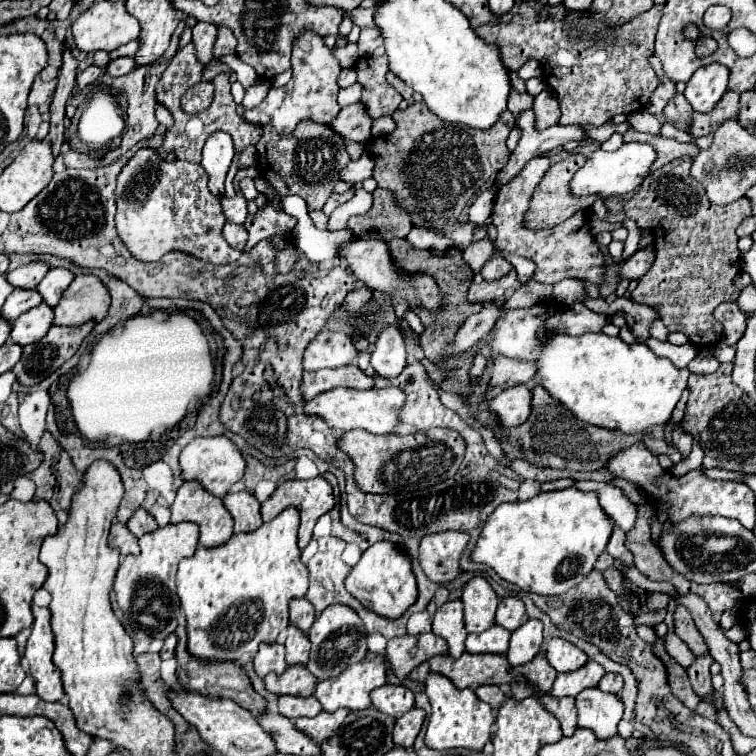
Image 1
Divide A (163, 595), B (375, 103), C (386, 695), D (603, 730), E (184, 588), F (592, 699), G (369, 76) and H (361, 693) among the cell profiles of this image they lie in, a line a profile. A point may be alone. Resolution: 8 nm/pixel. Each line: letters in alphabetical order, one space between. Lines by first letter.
A
B G
C
D F
E
H

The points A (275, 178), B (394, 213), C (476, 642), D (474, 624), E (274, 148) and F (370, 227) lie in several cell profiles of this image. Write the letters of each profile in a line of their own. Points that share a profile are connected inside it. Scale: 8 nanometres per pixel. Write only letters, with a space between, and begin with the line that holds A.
A E
B F
C
D

